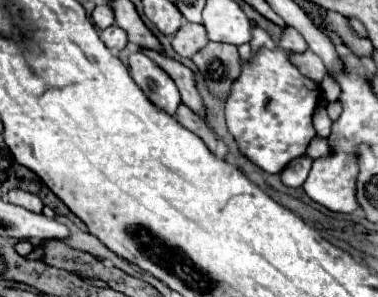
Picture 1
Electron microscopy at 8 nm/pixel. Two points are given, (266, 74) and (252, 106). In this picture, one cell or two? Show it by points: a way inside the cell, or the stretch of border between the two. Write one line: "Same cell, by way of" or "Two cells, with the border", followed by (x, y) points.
Same cell, by way of (258, 89)

